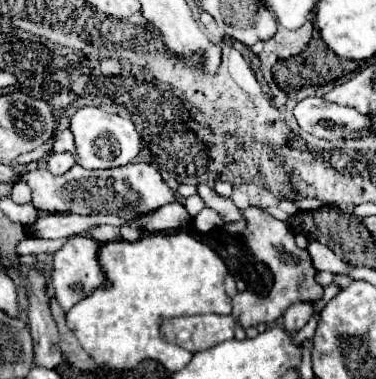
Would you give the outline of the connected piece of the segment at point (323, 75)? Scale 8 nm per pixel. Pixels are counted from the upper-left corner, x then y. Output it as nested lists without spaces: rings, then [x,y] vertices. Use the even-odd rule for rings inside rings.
[[[313,31],[313,37],[307,49],[295,57],[279,61],[273,65],[273,77],[283,91],[297,91],[303,85],[323,85],[331,83],[359,67],[359,61],[349,61],[337,57],[321,39],[319,31]]]

